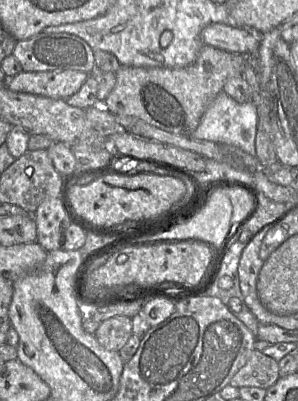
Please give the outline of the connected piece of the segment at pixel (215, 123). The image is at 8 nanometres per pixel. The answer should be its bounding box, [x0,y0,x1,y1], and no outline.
[193,92,257,156]

